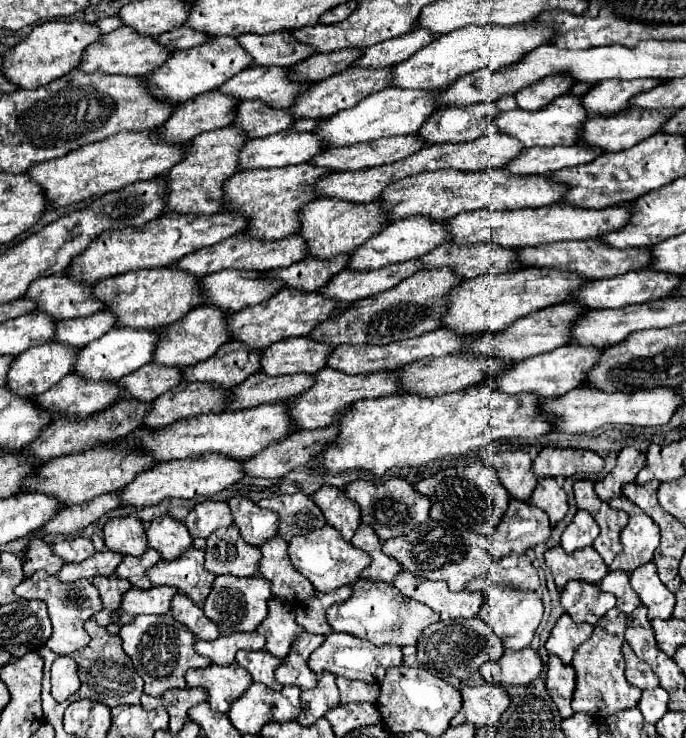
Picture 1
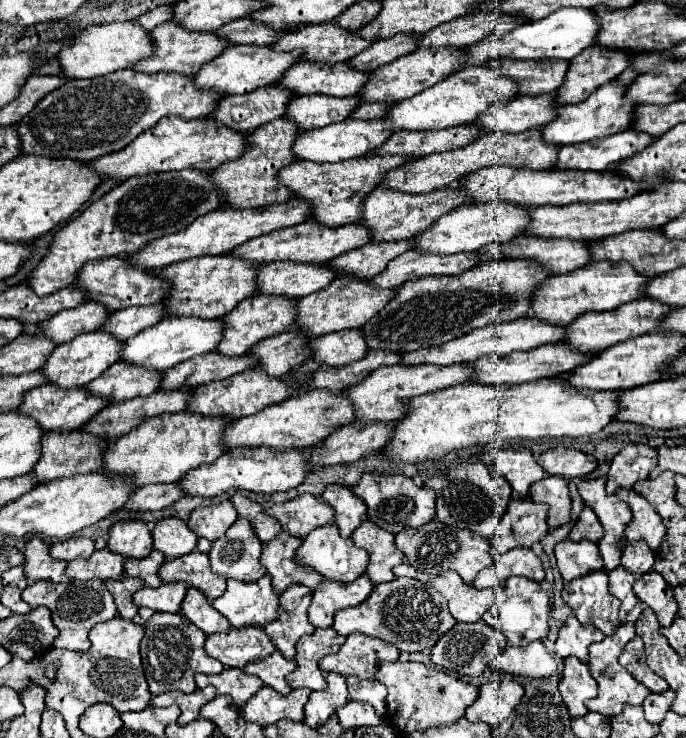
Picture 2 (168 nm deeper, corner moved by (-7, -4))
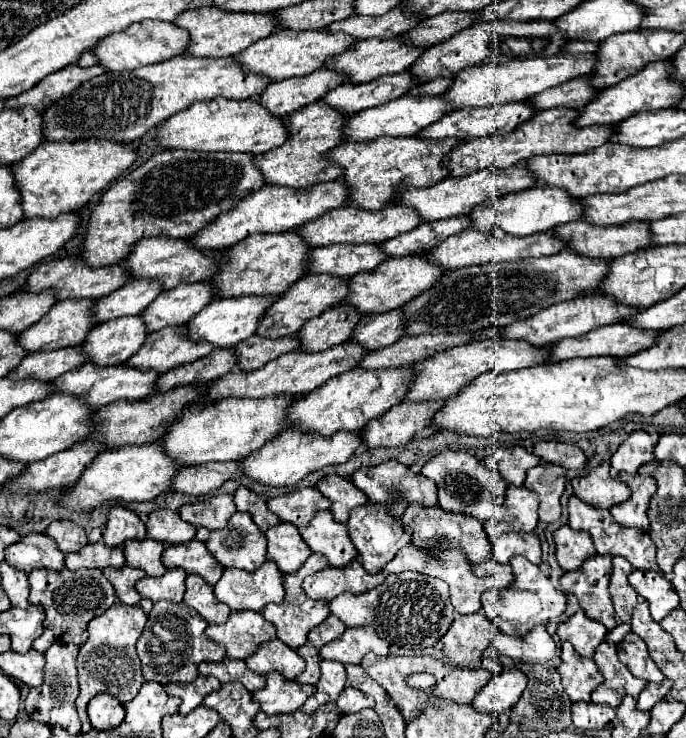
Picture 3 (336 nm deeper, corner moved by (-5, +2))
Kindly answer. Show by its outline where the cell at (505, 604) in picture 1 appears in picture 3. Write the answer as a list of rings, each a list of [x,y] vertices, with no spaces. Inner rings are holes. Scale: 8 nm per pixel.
[[[513,557],[513,581],[507,589],[493,589],[483,593],[481,603],[485,615],[499,627],[501,633],[513,635],[513,637],[525,637],[535,625],[543,625],[555,617],[559,617],[565,611],[567,597],[563,591],[559,591],[537,565],[529,563],[525,557]]]

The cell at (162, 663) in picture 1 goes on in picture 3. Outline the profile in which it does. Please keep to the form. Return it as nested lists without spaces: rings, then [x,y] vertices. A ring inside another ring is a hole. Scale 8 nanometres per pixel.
[[[157,601],[149,613],[149,621],[145,625],[143,635],[137,641],[137,655],[141,659],[141,669],[145,681],[155,681],[161,685],[179,681],[191,683],[197,679],[199,663],[219,663],[225,657],[225,651],[215,641],[205,635],[207,623],[191,611],[185,603],[169,603]]]

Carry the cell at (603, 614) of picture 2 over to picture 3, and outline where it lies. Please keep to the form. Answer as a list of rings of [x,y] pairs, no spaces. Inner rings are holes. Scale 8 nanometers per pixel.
[[[595,555],[589,557],[579,569],[565,573],[559,585],[565,593],[577,597],[587,617],[603,623],[611,631],[617,625],[617,621],[613,613],[615,607],[611,605],[609,579],[611,579],[611,555]]]

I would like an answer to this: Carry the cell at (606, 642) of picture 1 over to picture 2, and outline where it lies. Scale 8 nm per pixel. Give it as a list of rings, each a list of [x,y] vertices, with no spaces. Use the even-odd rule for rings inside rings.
[[[621,625],[613,635],[605,637],[601,643],[593,643],[593,647],[589,647],[591,675],[599,683],[599,695],[587,703],[589,711],[597,711],[601,715],[613,717],[613,715],[621,713],[623,705],[641,705],[643,699],[651,693],[647,687],[643,687],[639,681],[635,681],[633,675],[629,675],[629,671],[625,671],[625,667],[621,667],[617,661],[625,643],[629,643],[631,637],[635,637],[635,627],[633,625]]]

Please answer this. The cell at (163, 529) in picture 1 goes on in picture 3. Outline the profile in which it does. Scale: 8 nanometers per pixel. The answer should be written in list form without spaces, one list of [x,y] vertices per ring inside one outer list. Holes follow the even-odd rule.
[[[157,509],[149,513],[147,521],[147,537],[157,539],[167,545],[183,545],[195,537],[197,529],[185,523],[177,511]]]

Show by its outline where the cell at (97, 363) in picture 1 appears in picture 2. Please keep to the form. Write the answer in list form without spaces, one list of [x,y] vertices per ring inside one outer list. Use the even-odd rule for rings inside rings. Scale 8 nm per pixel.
[[[171,317],[165,319],[165,323],[157,323],[157,327],[149,327],[149,331],[141,331],[141,335],[127,339],[121,353],[121,361],[129,361],[145,369],[165,371],[195,355],[205,355],[217,349],[217,345],[223,341],[223,331],[225,331],[225,321],[221,321],[221,317],[219,319]]]

